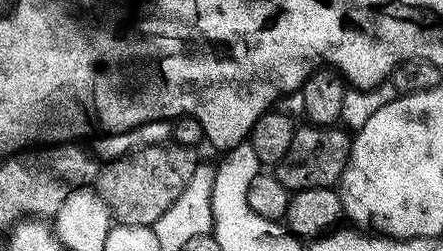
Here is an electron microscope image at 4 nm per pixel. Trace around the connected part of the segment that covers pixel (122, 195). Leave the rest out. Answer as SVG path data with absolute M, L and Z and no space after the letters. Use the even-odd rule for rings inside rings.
M173 142L135 148L133 152L115 156L109 162L103 163L92 187L108 206L111 217L117 223L151 227L176 202L176 198L191 181L200 161L198 154L195 149L185 148Z

